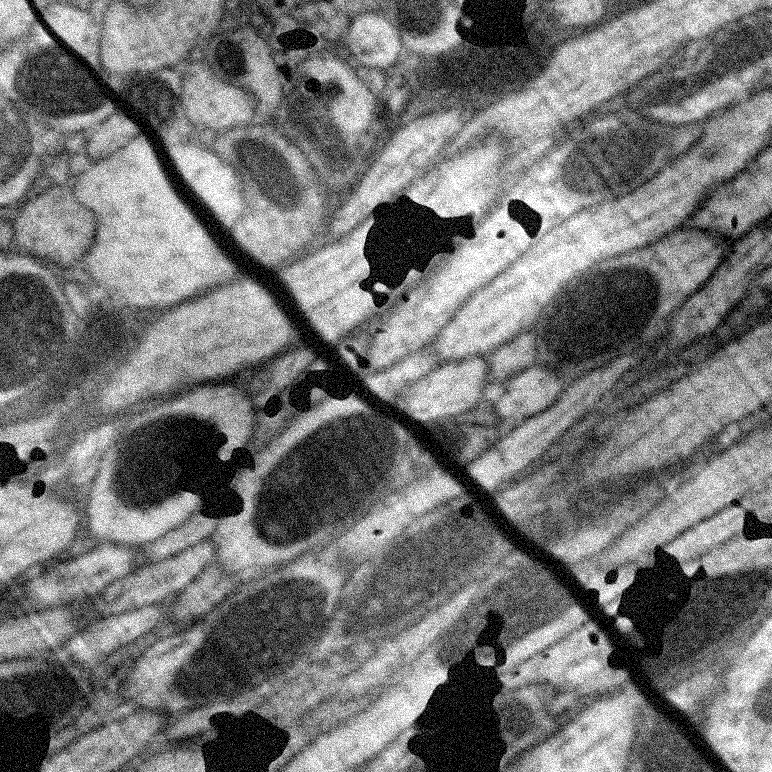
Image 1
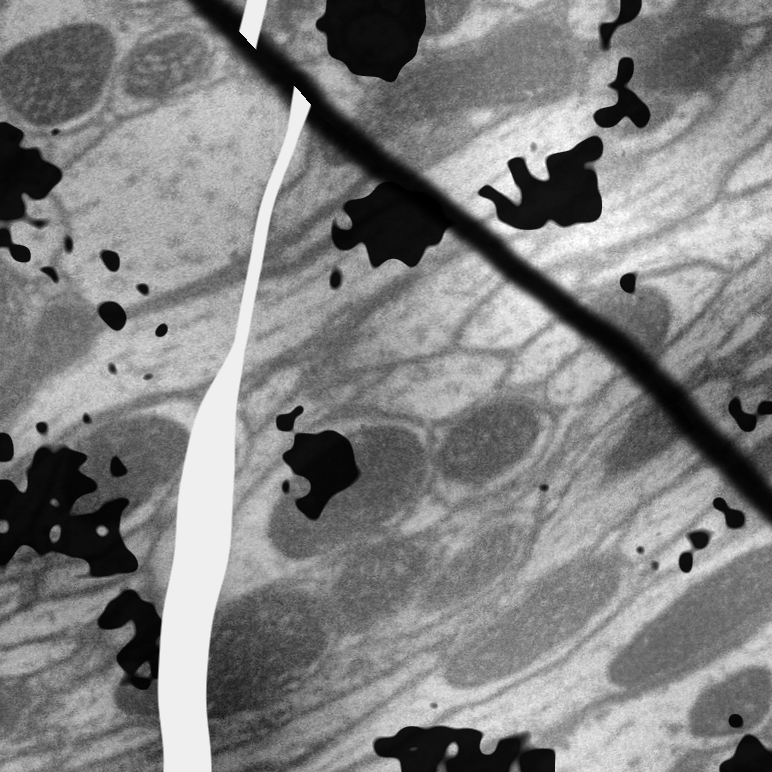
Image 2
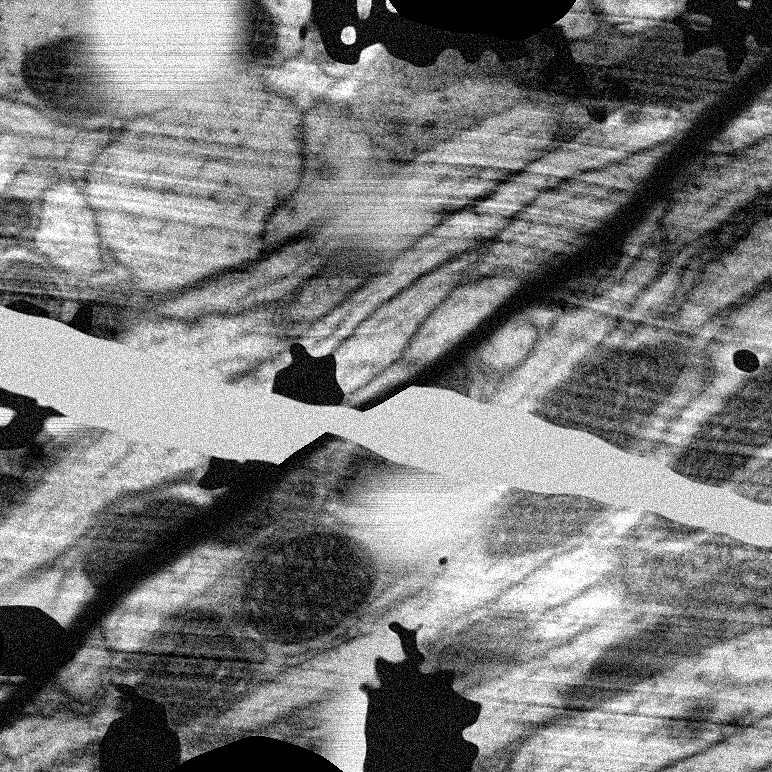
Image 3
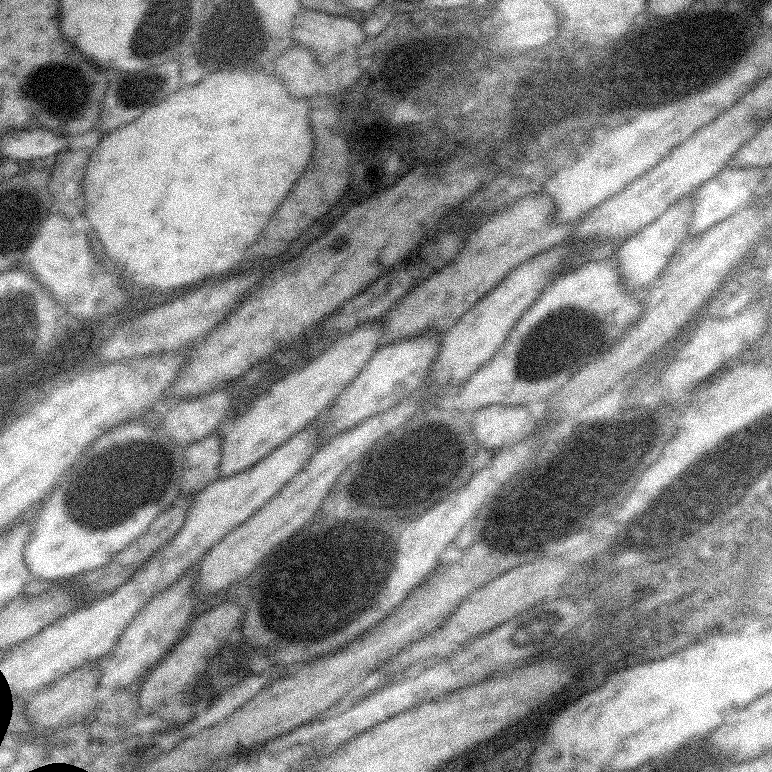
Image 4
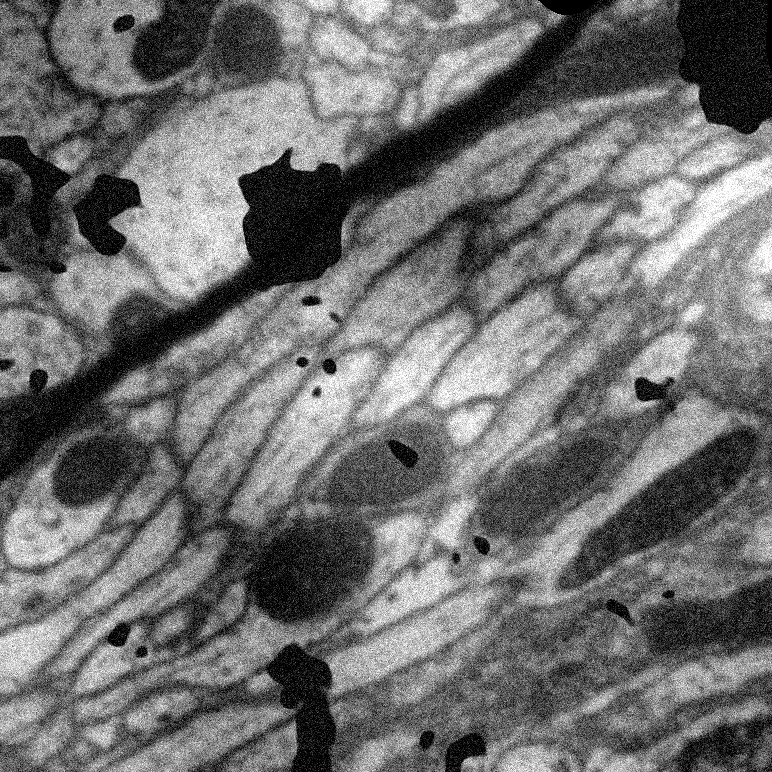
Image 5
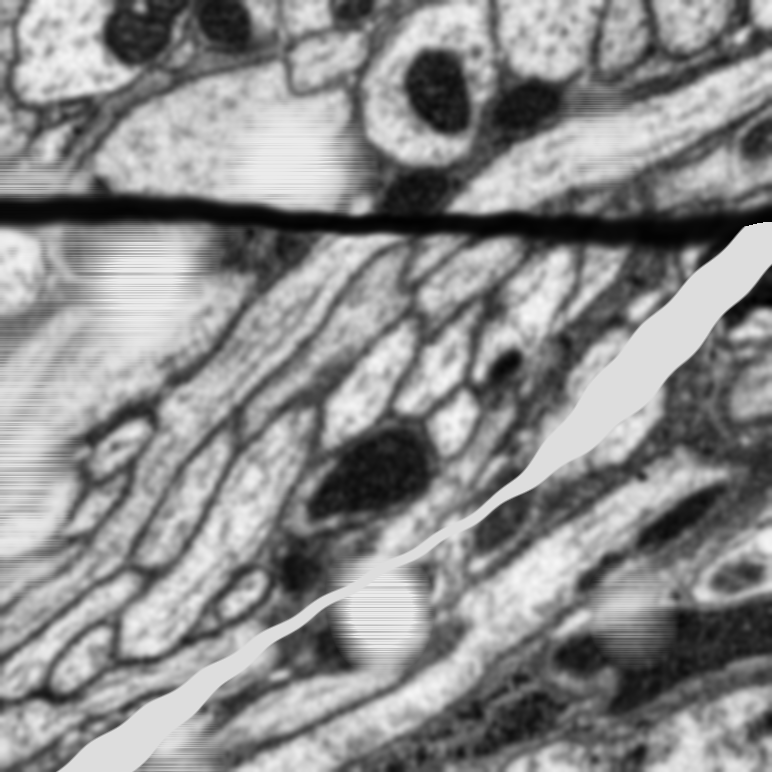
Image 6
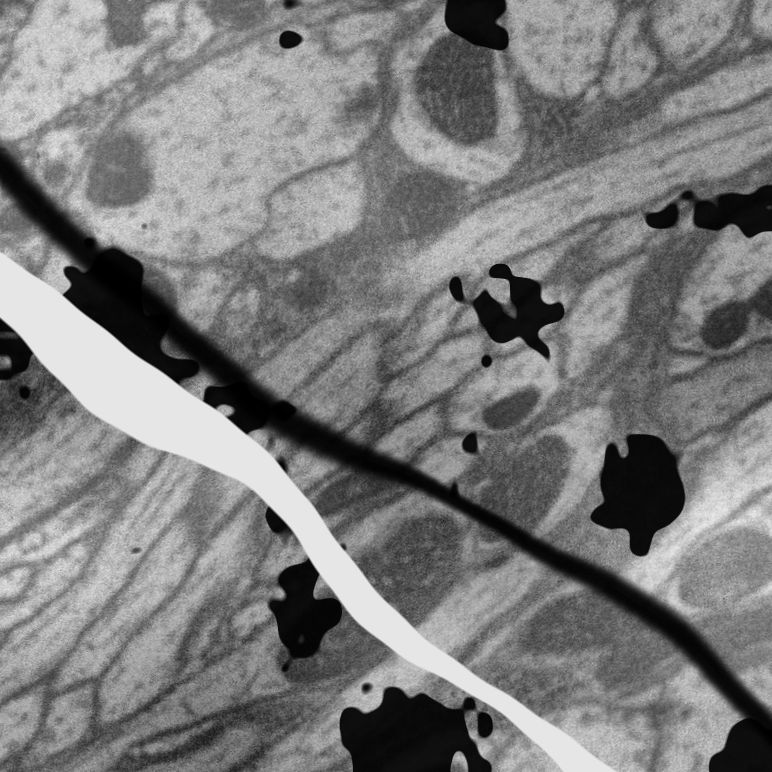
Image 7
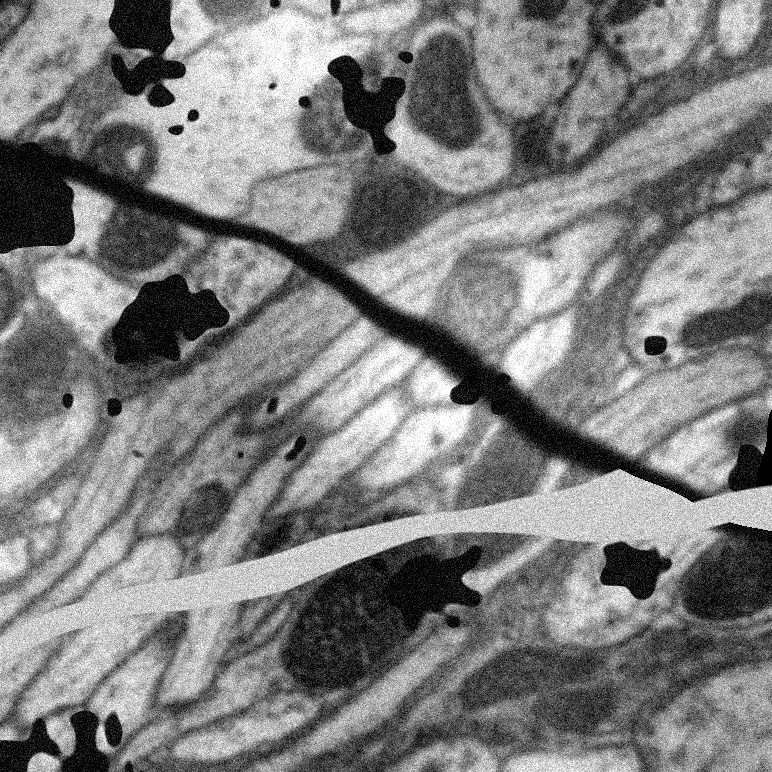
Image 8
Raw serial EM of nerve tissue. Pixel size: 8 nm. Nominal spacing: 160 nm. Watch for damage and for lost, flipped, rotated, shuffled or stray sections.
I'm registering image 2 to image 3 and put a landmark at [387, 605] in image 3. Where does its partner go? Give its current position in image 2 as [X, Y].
[452, 593]

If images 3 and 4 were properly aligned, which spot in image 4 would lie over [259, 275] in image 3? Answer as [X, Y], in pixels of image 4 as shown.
[243, 281]

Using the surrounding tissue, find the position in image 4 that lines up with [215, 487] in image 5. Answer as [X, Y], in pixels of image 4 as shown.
[224, 499]

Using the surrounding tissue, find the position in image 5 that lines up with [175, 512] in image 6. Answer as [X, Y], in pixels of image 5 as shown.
[178, 524]

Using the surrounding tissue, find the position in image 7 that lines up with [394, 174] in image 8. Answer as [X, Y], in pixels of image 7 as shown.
[414, 178]

